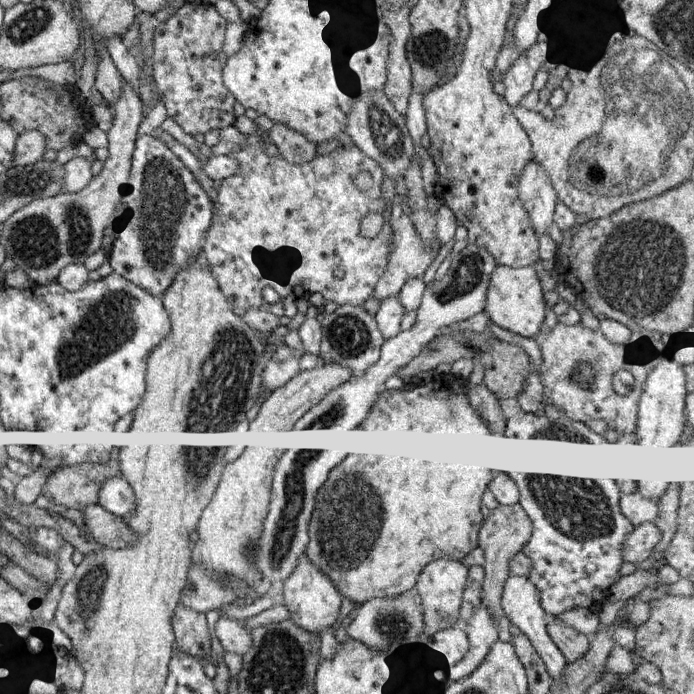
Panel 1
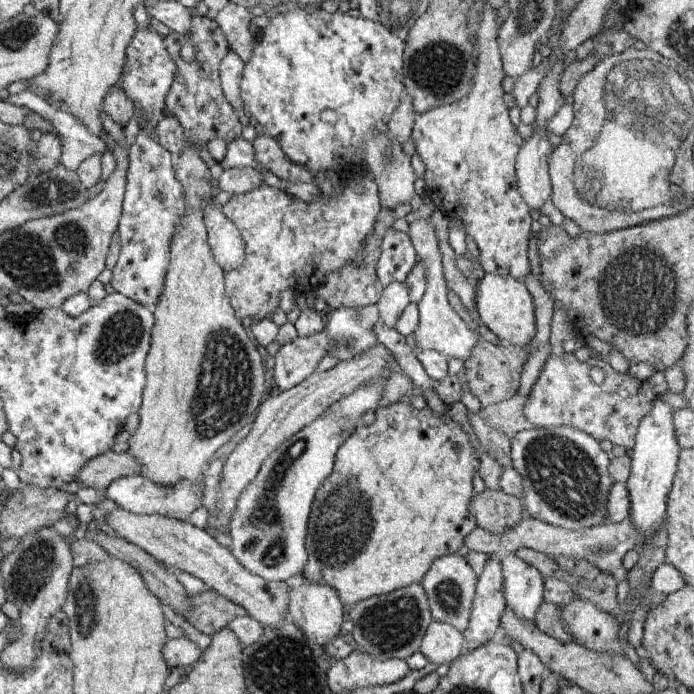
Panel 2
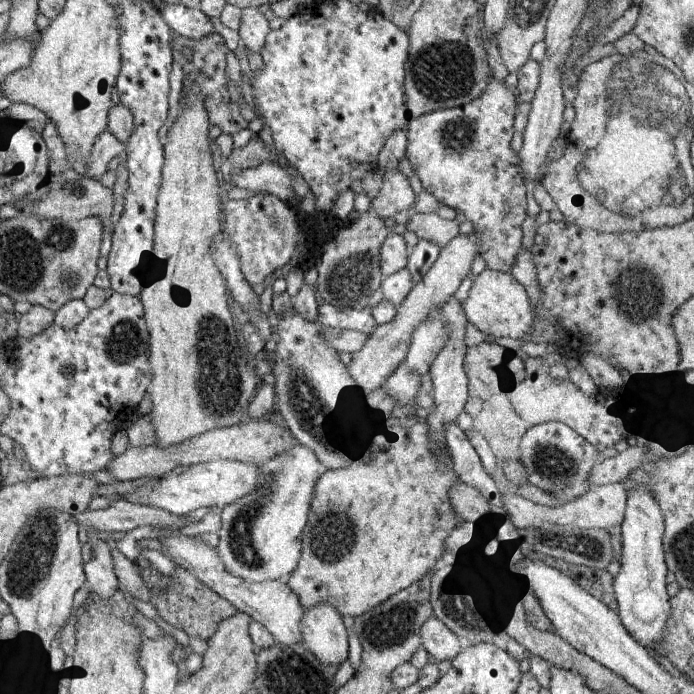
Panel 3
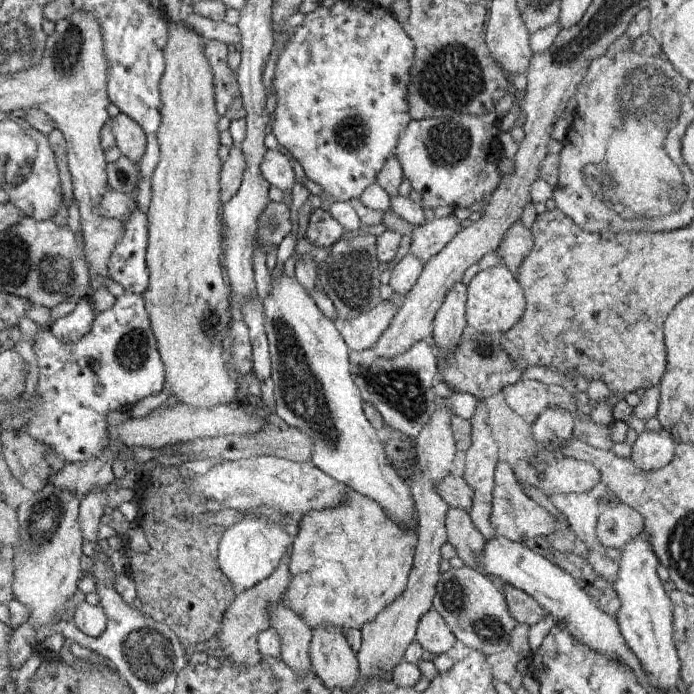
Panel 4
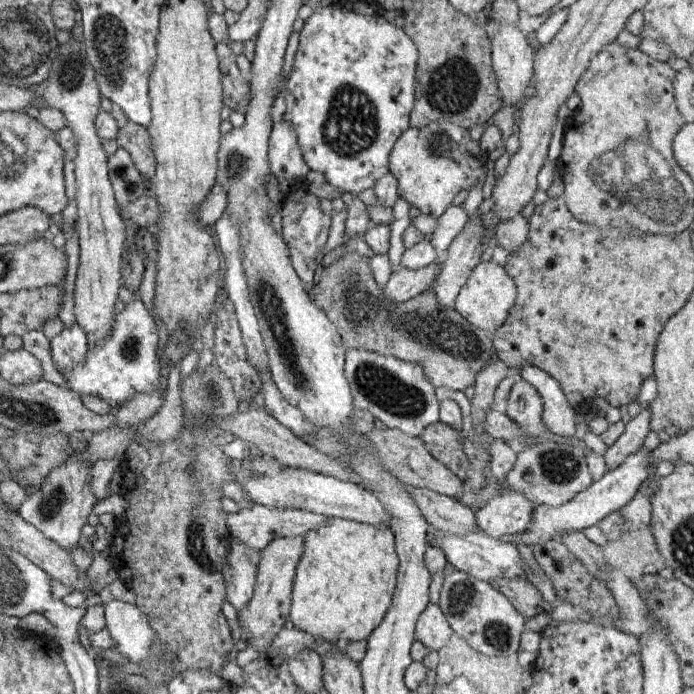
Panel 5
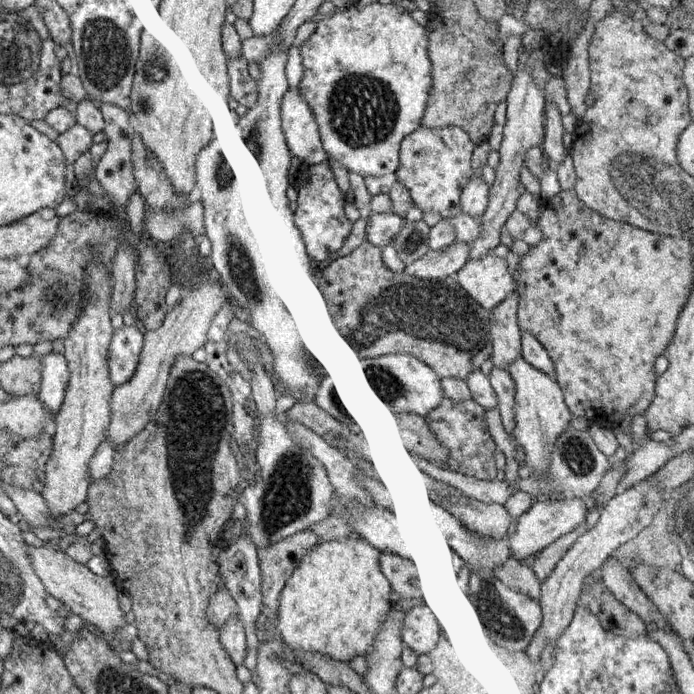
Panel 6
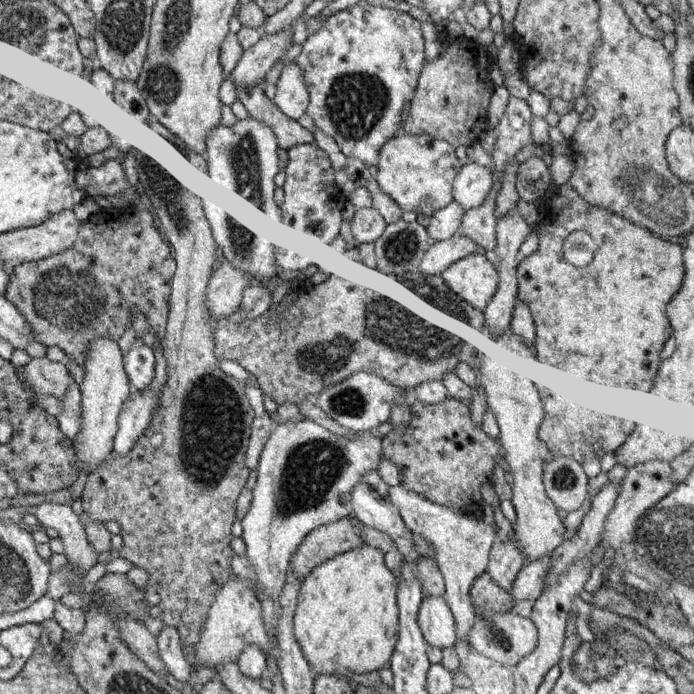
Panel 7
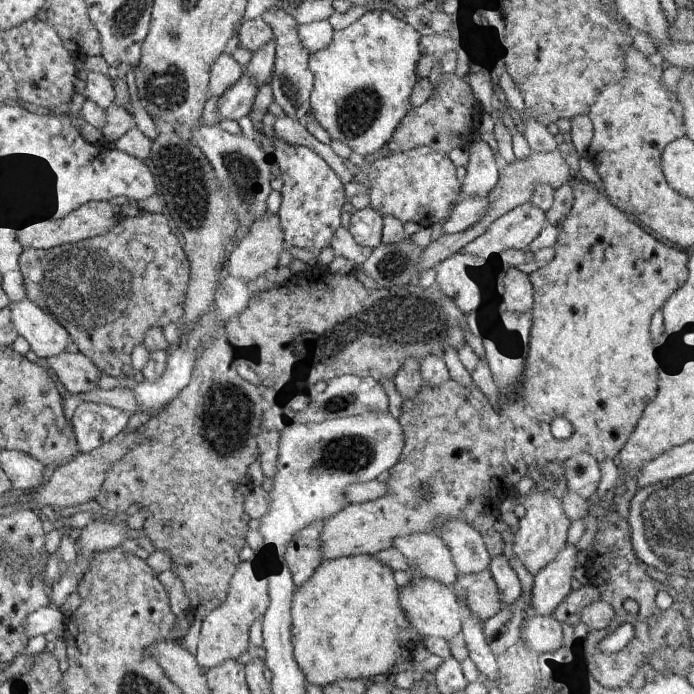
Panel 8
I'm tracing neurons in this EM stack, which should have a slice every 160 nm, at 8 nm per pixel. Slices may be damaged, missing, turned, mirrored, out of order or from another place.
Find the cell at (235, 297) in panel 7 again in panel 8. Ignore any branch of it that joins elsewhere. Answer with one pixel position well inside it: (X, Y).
(260, 249)

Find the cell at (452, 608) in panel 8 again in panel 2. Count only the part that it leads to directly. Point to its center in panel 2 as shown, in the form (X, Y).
(442, 643)

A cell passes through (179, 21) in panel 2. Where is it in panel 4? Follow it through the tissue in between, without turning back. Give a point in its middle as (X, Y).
(221, 31)

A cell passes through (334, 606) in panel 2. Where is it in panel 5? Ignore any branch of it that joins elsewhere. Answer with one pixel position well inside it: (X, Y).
(341, 677)

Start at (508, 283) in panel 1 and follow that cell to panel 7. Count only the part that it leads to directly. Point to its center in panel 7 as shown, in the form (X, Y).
(474, 279)

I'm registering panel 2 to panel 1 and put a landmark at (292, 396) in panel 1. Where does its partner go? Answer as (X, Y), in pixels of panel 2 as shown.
(292, 403)

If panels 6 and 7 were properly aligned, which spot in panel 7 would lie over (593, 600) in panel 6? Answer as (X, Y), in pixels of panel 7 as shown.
(580, 616)

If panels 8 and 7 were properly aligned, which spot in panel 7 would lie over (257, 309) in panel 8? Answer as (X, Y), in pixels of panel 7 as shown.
(253, 317)

